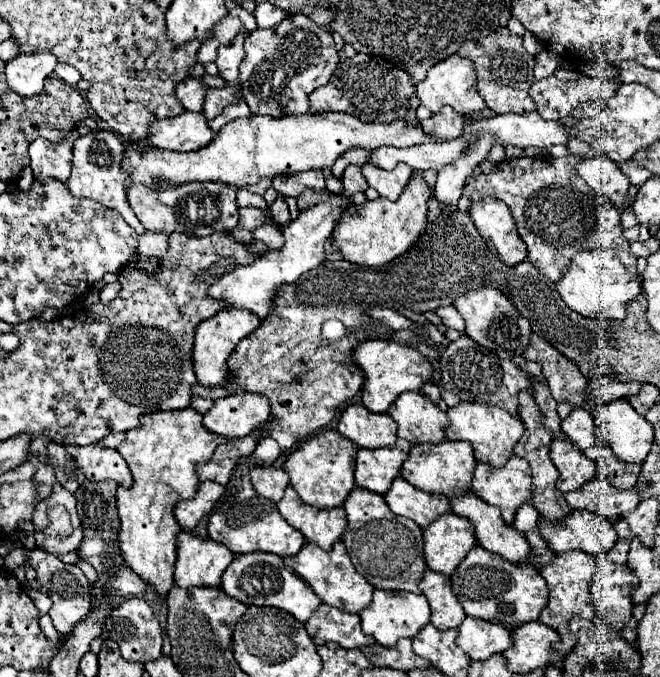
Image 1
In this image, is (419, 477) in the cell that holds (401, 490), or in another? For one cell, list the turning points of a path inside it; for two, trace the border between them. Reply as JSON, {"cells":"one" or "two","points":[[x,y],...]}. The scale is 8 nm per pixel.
{"cells":"two","points":[[400,475],[419,490],[433,494],[442,494],[450,499]]}

